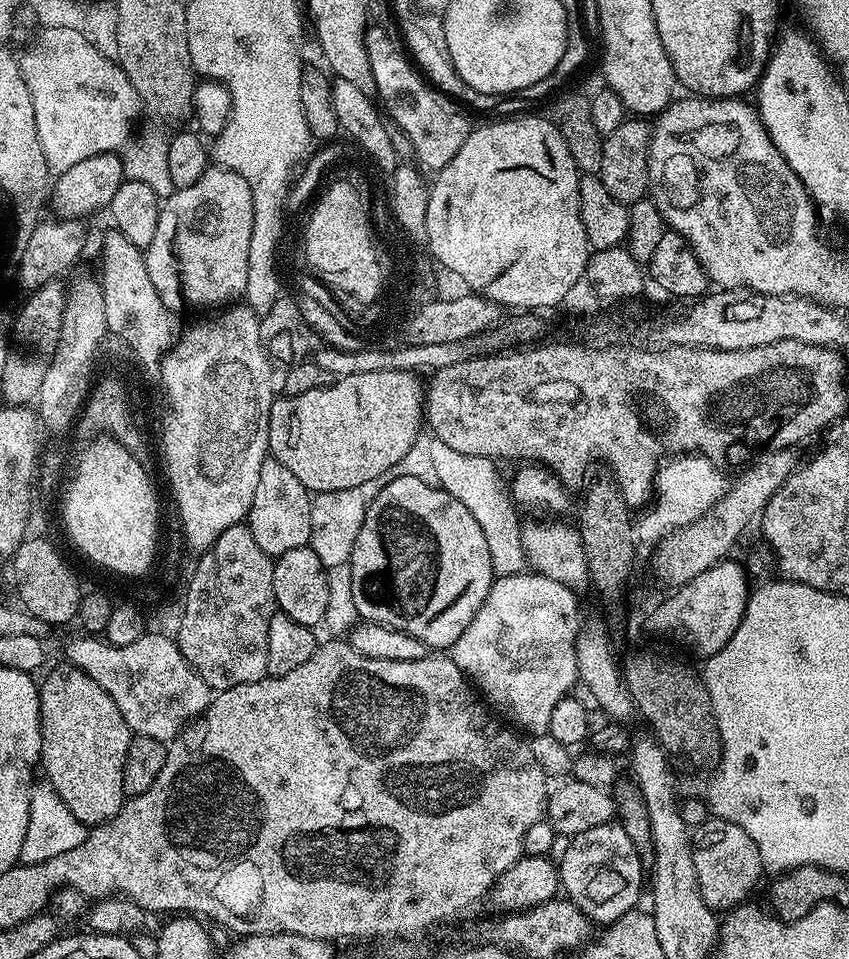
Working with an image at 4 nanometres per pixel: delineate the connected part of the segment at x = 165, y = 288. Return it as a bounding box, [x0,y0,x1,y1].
[144,166,253,312]

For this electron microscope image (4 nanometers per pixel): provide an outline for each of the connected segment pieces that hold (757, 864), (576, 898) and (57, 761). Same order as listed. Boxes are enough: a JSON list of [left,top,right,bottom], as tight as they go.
[[692,818,762,910],[558,823,642,926],[39,666,134,826]]

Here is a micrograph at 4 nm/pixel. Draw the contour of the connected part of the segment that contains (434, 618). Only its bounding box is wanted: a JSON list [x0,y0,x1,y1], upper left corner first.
[346,476,494,650]

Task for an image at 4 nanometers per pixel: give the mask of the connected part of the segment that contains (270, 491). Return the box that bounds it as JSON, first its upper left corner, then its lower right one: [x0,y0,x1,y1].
[246,459,312,557]

